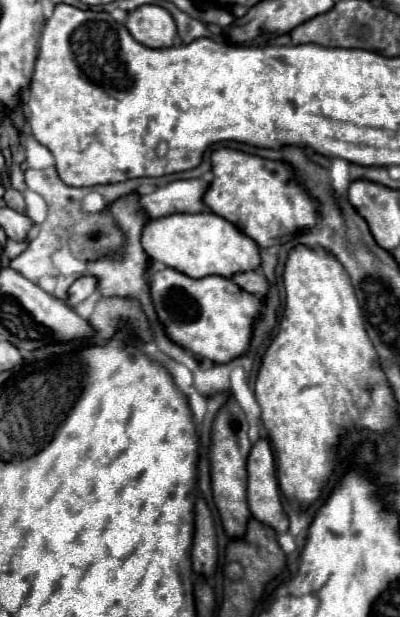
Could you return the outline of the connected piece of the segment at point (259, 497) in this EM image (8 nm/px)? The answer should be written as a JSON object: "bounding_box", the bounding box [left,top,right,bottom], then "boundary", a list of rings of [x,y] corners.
{"bounding_box":[248,438,288,532],"boundary":[[[260,438],[252,446],[250,456],[248,456],[248,506],[250,506],[250,512],[254,518],[258,518],[260,522],[266,522],[276,532],[288,530],[288,516],[284,514],[282,502],[280,502],[280,488],[278,488],[278,480],[276,480],[274,456],[272,456],[270,442],[266,438]]]}

